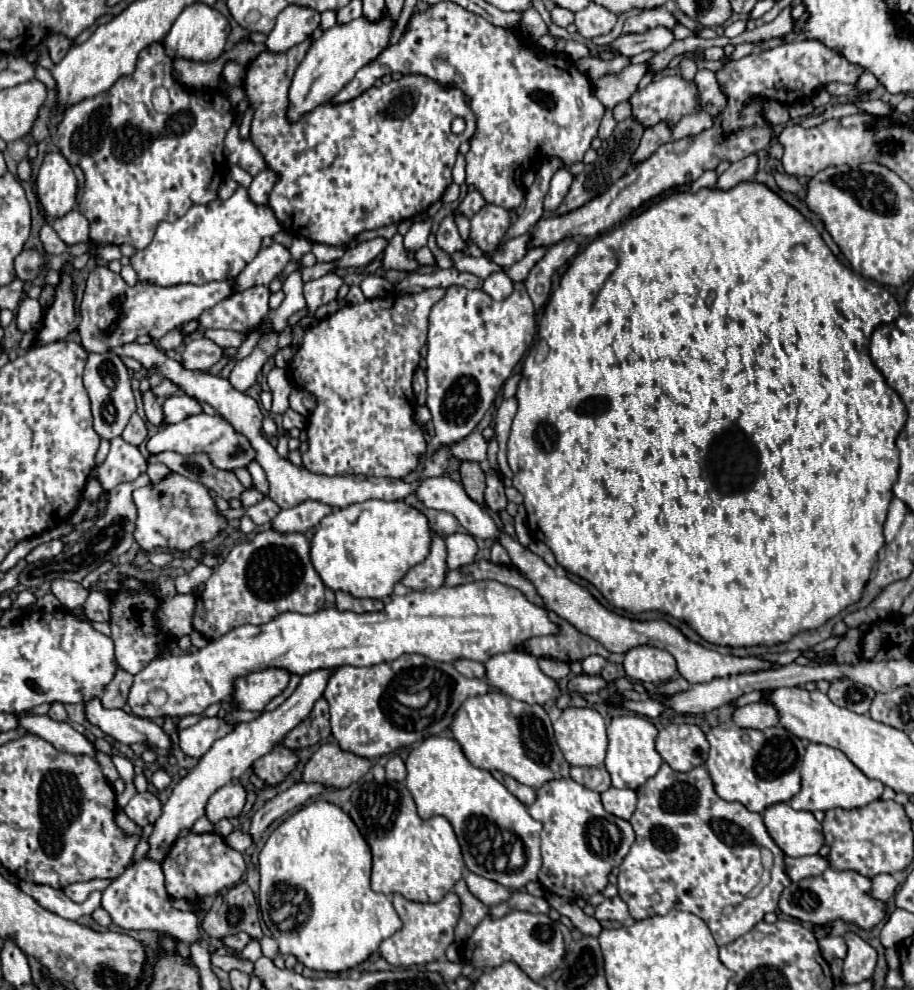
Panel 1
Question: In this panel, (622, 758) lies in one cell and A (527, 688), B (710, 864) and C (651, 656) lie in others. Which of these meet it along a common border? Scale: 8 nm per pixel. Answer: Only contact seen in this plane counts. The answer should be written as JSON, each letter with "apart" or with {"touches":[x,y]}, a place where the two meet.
{"A":"apart","B":{"touches":[650,777]},"C":"apart"}

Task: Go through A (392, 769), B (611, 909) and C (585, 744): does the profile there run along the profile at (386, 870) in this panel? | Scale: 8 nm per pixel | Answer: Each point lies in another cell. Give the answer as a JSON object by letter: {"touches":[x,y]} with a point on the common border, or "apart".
{"A":{"touches":[395,781]},"B":"apart","C":"apart"}

